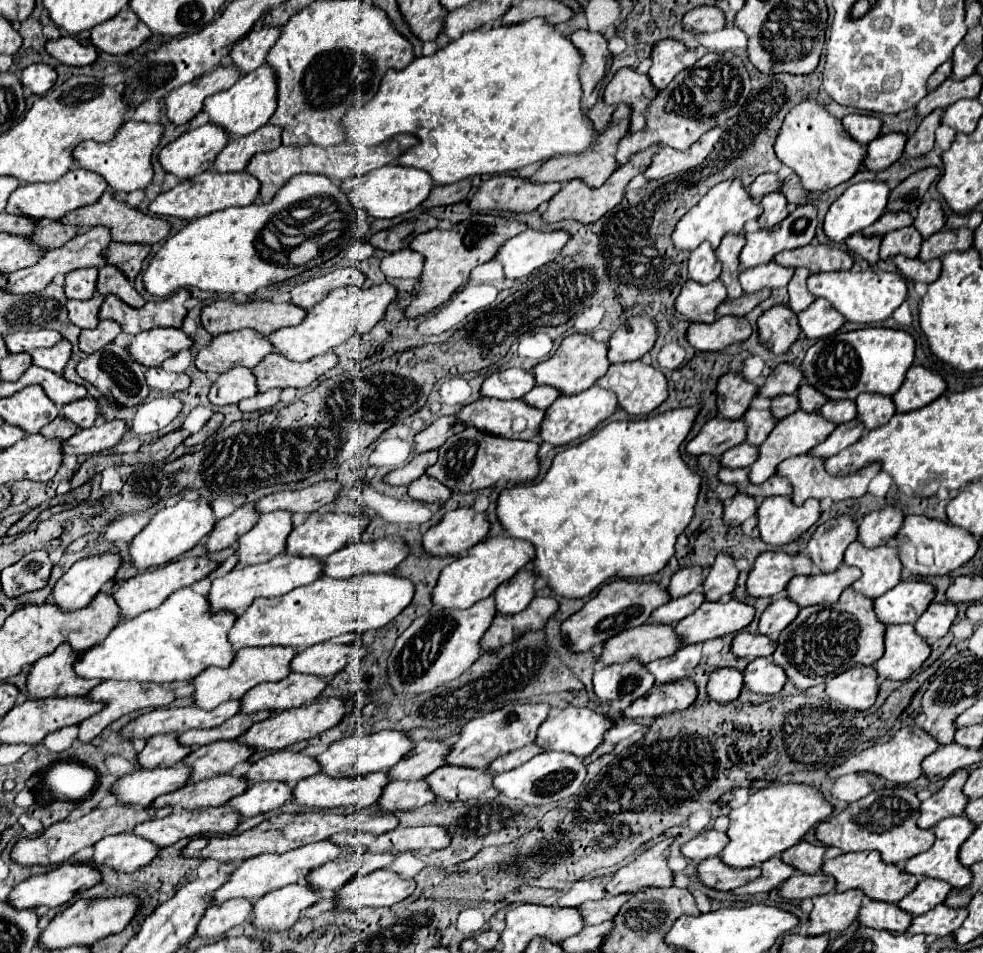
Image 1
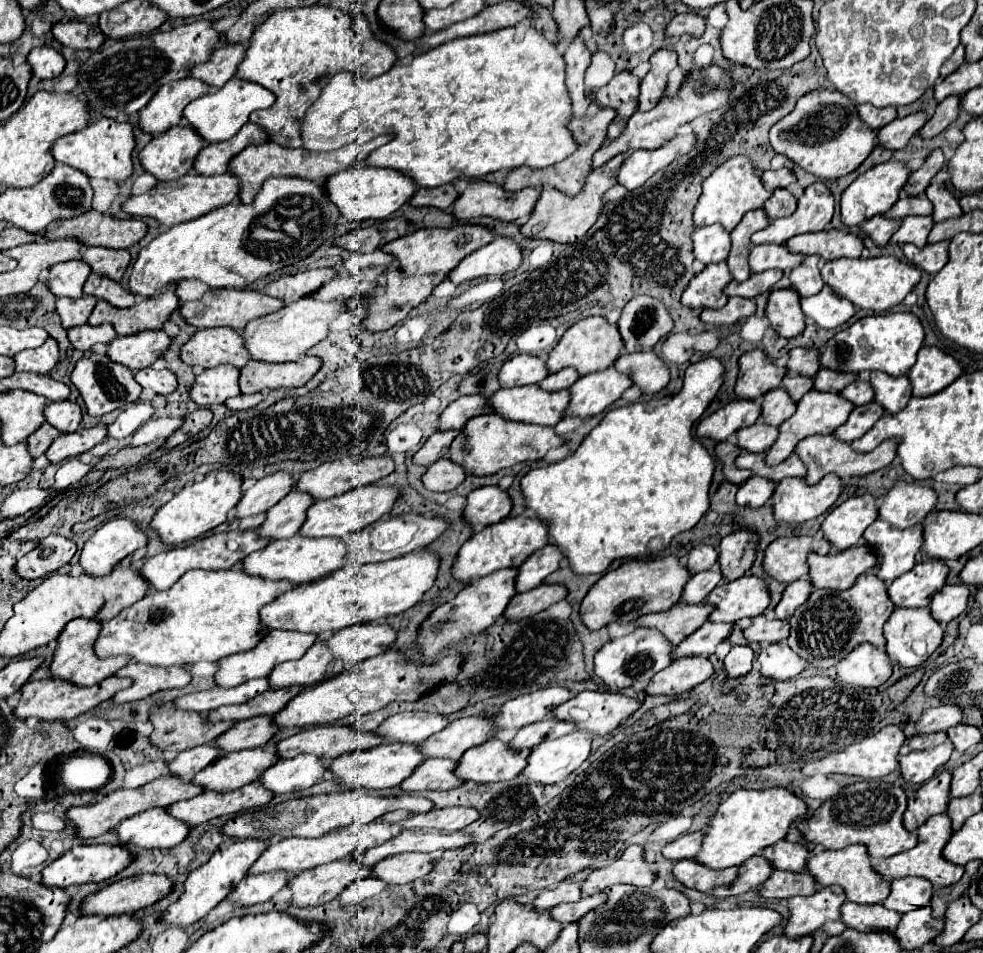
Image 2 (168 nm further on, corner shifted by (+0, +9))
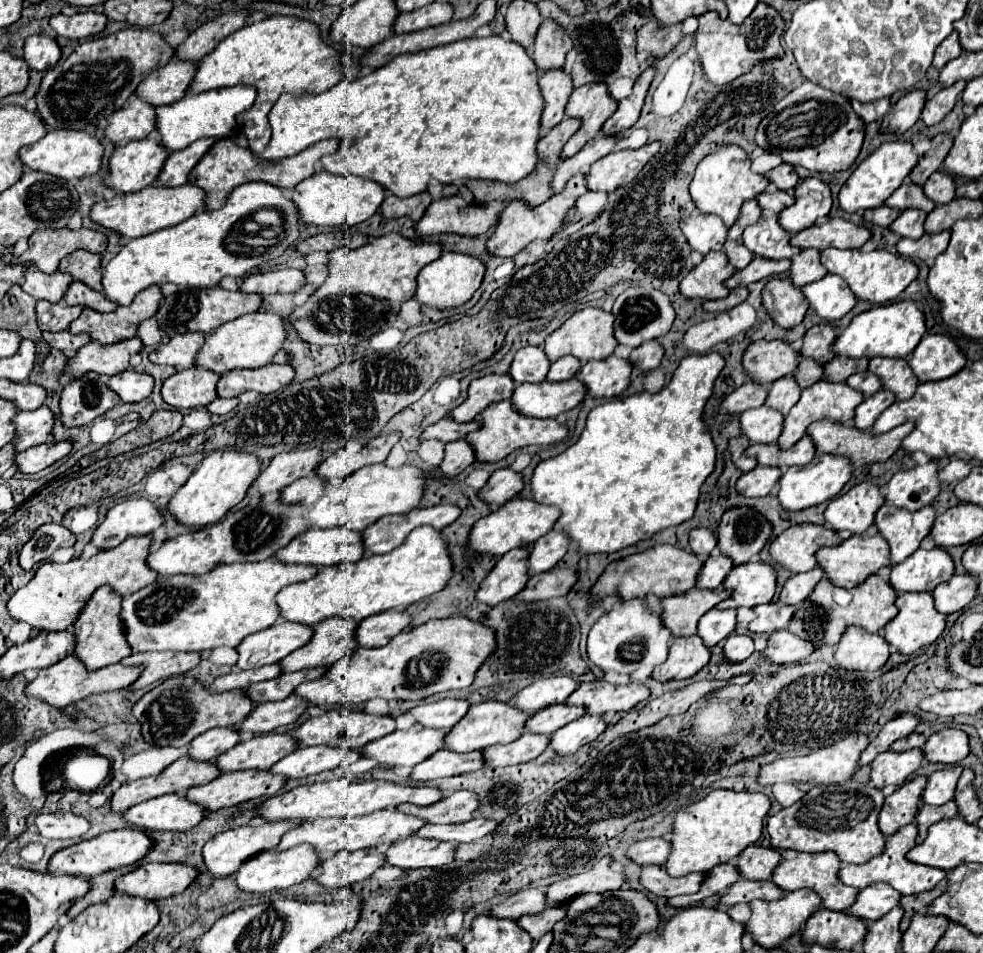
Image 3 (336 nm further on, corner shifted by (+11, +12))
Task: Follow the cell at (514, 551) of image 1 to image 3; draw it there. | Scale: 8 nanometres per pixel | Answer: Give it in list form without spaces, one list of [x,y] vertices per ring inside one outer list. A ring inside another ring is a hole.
[[[513,498],[507,504],[503,504],[501,510],[495,510],[481,518],[479,522],[475,522],[473,530],[469,532],[465,550],[471,554],[489,554],[499,558],[513,548],[529,548],[537,538],[545,536],[553,528],[557,516],[559,516],[557,508],[549,508],[527,498]]]

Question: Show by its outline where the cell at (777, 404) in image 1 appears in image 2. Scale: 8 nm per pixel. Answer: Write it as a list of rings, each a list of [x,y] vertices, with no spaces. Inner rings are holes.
[[[786,375],[784,377],[784,387],[792,395],[794,401],[800,401],[808,391],[814,389],[814,379],[804,377],[804,375]]]

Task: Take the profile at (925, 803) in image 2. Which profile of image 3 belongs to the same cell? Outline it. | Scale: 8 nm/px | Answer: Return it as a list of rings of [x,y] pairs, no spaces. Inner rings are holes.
[[[917,776],[905,782],[903,786],[899,786],[891,796],[885,798],[885,804],[879,816],[881,832],[885,832],[885,836],[895,834],[899,828],[915,820],[925,786],[927,786],[927,778]]]

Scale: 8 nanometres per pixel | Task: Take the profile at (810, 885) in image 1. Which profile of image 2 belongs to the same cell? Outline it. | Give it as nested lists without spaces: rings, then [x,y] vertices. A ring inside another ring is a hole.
[[[774,871],[758,889],[758,895],[764,899],[788,899],[794,895],[812,895],[816,883],[808,873],[788,873]]]

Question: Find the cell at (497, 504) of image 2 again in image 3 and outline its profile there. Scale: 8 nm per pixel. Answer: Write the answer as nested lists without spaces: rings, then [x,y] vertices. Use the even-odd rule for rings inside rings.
[[[501,468],[491,474],[491,478],[485,482],[477,496],[491,508],[499,508],[505,502],[509,502],[521,488],[523,488],[521,474],[509,468]]]

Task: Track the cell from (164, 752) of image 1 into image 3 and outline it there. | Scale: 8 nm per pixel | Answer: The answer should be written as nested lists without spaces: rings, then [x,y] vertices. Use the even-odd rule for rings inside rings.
[[[175,676],[163,680],[159,686],[149,690],[135,706],[133,716],[141,724],[141,734],[151,746],[187,746],[195,736],[211,728],[229,728],[241,724],[251,712],[253,702],[245,700],[239,692],[223,692],[221,696],[211,696],[205,692],[203,684],[191,676]]]

